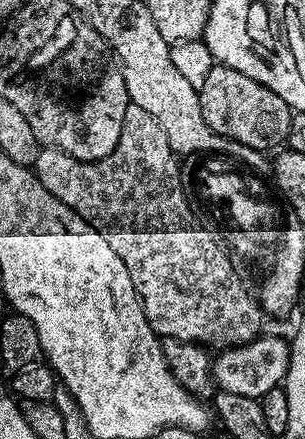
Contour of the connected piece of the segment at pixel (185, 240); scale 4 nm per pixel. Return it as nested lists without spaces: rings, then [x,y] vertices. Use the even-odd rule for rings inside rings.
[[[131,105],[123,117],[123,133],[119,137],[119,145],[115,145],[115,149],[107,158],[100,159],[98,163],[84,163],[78,159],[72,159],[71,156],[59,149],[47,147],[38,150],[37,160],[33,162],[32,170],[35,172],[38,181],[56,199],[63,201],[63,205],[71,208],[80,219],[90,223],[103,237],[103,241],[107,241],[107,245],[111,245],[111,249],[115,249],[115,253],[119,253],[119,261],[123,261],[123,265],[127,265],[127,273],[131,273],[131,281],[135,285],[137,295],[141,298],[143,313],[157,336],[161,339],[177,339],[180,343],[200,343],[209,349],[214,349],[213,347],[217,347],[216,349],[239,347],[242,343],[249,343],[262,334],[261,318],[263,318],[263,312],[258,307],[256,299],[250,295],[248,287],[241,282],[241,279],[235,273],[228,250],[213,238],[213,232],[209,230],[208,226],[202,225],[197,216],[193,214],[181,184],[182,168],[177,167],[177,163],[179,163],[178,156],[174,155],[171,145],[167,141],[167,133],[163,133],[159,121],[155,121],[155,117],[151,117],[151,113],[147,113],[147,109],[139,109]]]

